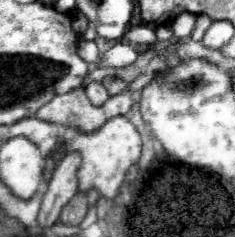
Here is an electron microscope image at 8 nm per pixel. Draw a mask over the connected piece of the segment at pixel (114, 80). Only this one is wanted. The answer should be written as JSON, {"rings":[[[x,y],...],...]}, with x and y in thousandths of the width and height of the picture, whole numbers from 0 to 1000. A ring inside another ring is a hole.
{"rings":[[[451,325],[434,342],[434,359],[460,376],[468,401],[502,401],[502,392],[519,392],[536,376],[536,350],[519,333],[502,333],[502,325]]]}

